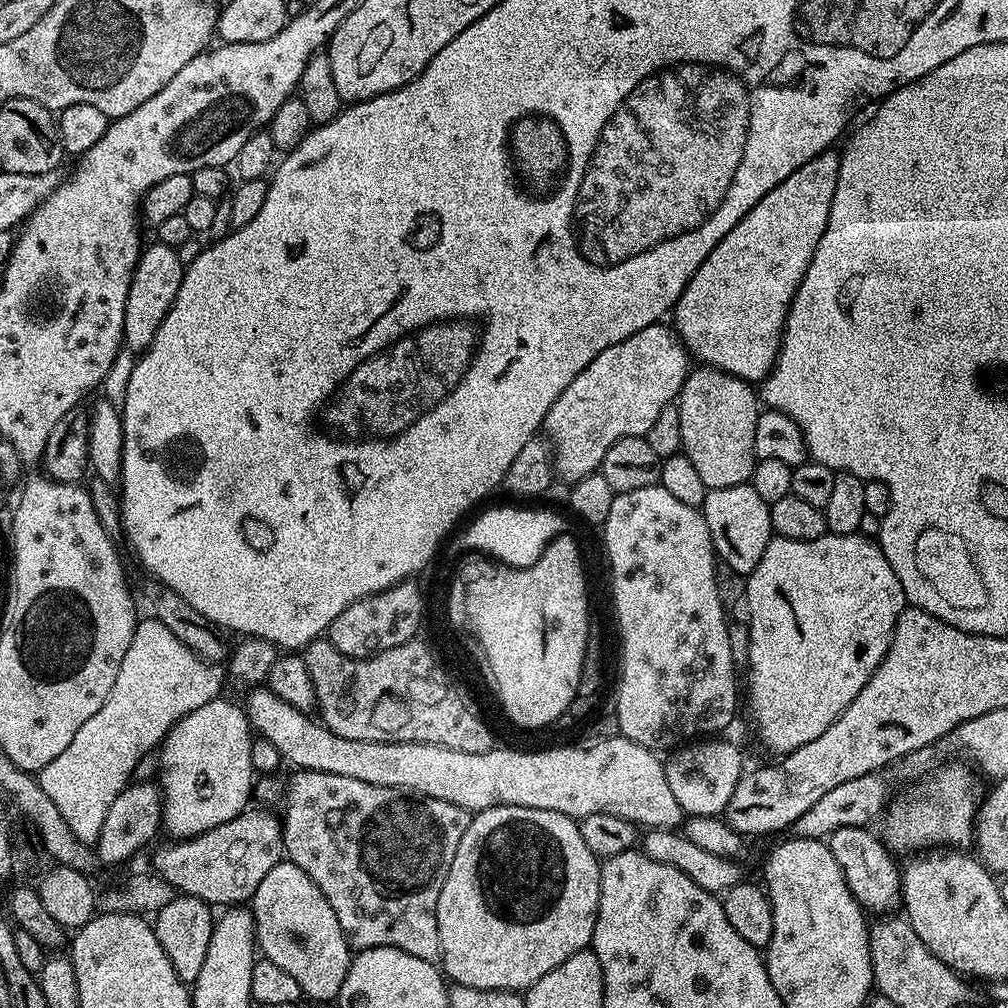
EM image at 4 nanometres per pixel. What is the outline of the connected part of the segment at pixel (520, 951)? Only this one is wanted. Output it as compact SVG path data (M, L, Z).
M494 806L475 813L468 821L466 834L462 834L462 842L458 842L458 854L454 854L454 862L442 886L442 894L438 894L436 917L438 918L438 938L442 942L440 960L443 975L453 985L461 984L478 990L523 993L531 988L534 982L538 982L538 978L542 978L542 974L550 974L554 966L562 966L566 958L585 951L591 945L594 922L598 914L601 867L601 861L592 853L590 846L586 846L586 841L580 833L579 823L573 817L558 814L554 810L538 810L526 806Z

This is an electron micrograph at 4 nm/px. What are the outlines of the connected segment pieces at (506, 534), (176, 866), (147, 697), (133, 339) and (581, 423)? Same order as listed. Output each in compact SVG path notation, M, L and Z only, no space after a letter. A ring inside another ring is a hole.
M502 506L482 513L456 540L449 543L451 550L458 554L468 549L473 553L487 555L500 563L512 567L528 568L544 552L554 537L565 531L564 520L548 510L514 508Z
M255 806L241 812L230 822L214 826L208 832L168 843L172 844L153 854L151 871L157 873L177 893L204 900L209 906L240 906L251 901L258 890L258 882L262 882L262 878L266 878L266 874L270 874L270 870L274 870L274 866L285 855L281 817L276 817L272 812L263 812Z
M155 618L141 619L137 623L134 630L134 638L130 638L130 650L126 650L126 654L122 657L122 666L118 666L118 678L114 678L114 686L110 686L110 694L106 694L106 702L102 702L102 710L98 710L98 714L92 715L87 722L78 729L78 734L74 734L74 742L70 742L70 746L66 746L66 750L62 750L62 754L58 754L58 758L54 758L54 762L50 762L38 773L38 779L42 790L46 790L46 795L54 801L54 806L58 806L58 811L62 813L62 819L69 824L70 830L74 830L74 838L78 838L82 842L95 845L98 834L102 834L102 822L106 822L106 813L110 810L110 806L114 803L114 798L118 798L118 794L122 794L122 790L128 787L134 768L143 761L148 751L155 749L157 745L167 736L168 731L176 725L183 716L190 714L190 710L198 710L198 706L206 706L206 702L217 699L221 695L220 687L223 686L226 676L219 667L213 666L204 660L200 655L196 655L192 648L183 644L174 634L170 632L169 627L164 626L162 622Z
M152 242L141 251L130 282L130 294L126 294L124 315L124 344L132 347L133 353L139 354L150 346L154 334L158 334L158 326L162 326L162 318L166 318L178 298L178 286L182 286L186 267L180 255L177 249L159 242Z
M664 322L651 324L646 330L638 330L638 334L630 334L630 338L614 346L606 346L606 350L602 350L602 354L598 354L598 358L594 358L594 362L590 362L590 366L586 366L586 370L582 370L582 374L558 394L558 402L550 406L542 428L545 433L548 431L546 436L554 449L554 468L559 479L561 476L567 482L575 482L597 471L602 458L606 458L606 450L623 436L647 437L658 414L679 397L680 388L690 371L690 353L679 332L666 325Z

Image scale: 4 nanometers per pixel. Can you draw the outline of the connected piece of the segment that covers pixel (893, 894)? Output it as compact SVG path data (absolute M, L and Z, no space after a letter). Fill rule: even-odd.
M867 827L839 828L830 833L826 843L830 854L840 863L840 869L848 883L852 896L860 907L874 914L892 914L901 907L902 889L900 886L901 869L891 860L889 847L879 840Z

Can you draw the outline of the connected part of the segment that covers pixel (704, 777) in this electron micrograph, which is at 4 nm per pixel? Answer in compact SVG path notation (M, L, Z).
M700 738L685 743L669 755L673 755L669 760L663 761L670 791L688 816L720 816L727 809L734 786L738 786L742 775L740 752L730 741L720 739L724 738Z

